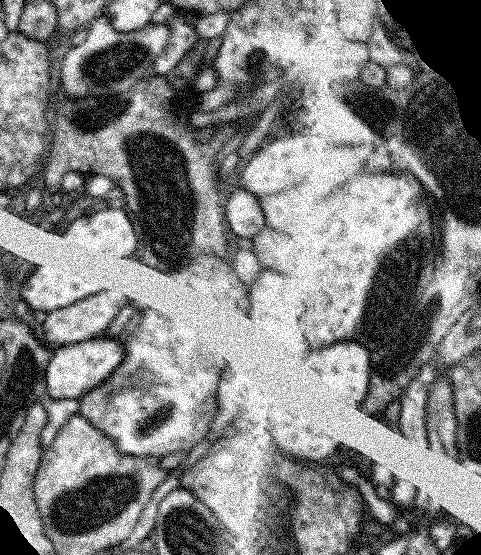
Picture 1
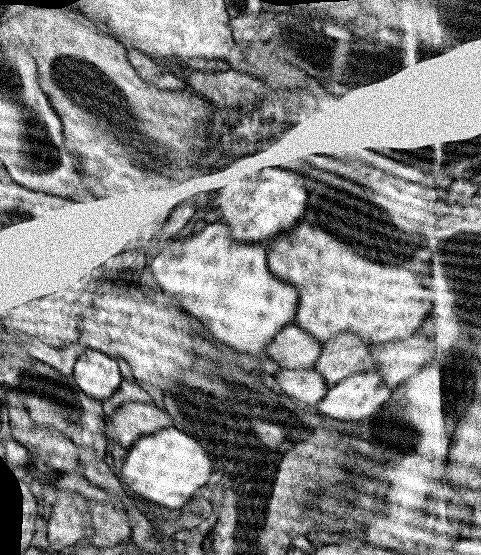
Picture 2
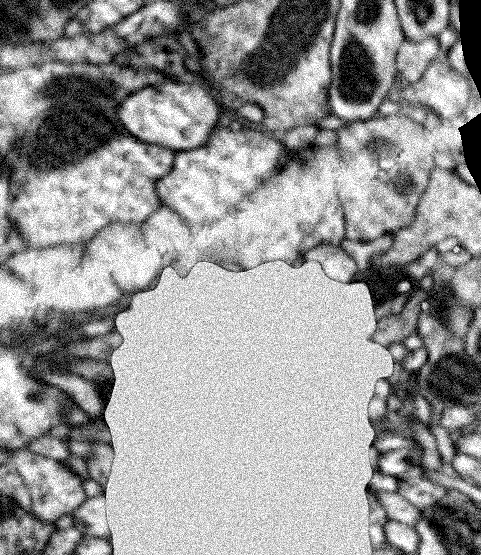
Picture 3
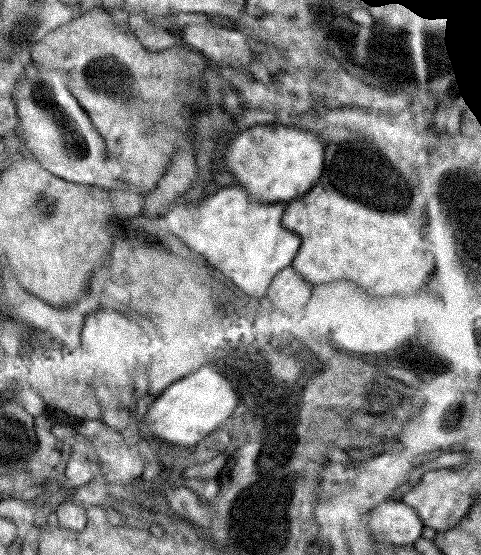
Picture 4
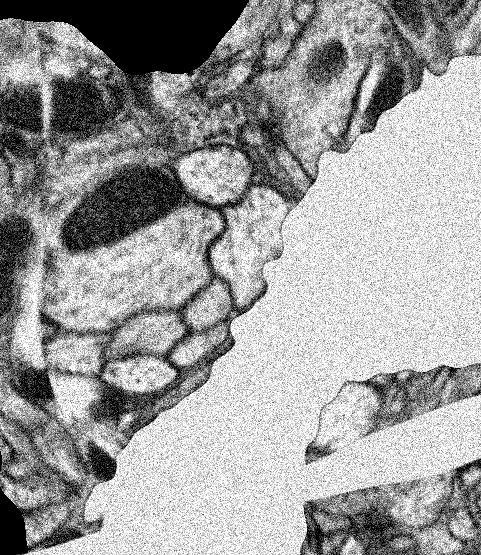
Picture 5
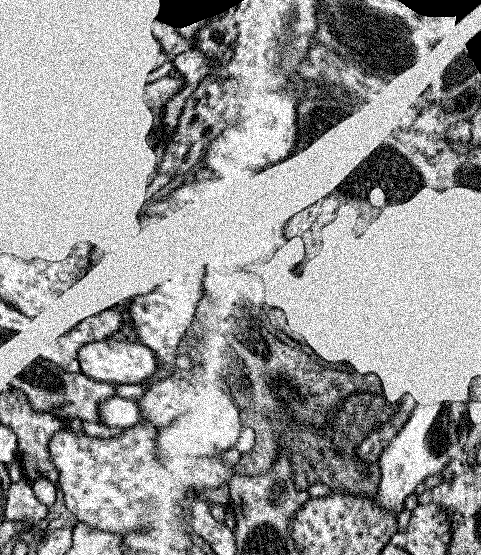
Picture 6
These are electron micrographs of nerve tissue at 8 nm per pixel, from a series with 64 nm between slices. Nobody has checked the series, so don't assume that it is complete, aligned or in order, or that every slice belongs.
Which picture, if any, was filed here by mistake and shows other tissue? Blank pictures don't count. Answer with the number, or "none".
none

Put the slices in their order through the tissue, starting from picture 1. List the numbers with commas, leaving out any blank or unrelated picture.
1, 3, 2, 4, 5, 6

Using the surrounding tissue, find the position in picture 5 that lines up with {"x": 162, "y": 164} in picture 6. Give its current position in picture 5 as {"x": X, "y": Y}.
{"x": 279, "y": 159}

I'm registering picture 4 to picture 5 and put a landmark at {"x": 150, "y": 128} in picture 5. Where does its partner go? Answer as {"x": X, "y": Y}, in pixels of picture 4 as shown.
{"x": 328, "y": 88}

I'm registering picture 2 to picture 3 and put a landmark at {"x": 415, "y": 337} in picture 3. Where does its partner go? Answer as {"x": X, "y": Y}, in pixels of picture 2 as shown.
{"x": 19, "y": 450}

